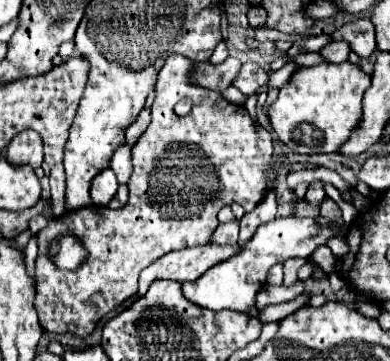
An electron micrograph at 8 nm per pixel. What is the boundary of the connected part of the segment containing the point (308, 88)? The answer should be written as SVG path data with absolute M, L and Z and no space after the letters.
M319 63L315 67L297 67L287 85L279 89L277 99L269 105L267 115L271 129L295 153L333 153L361 121L361 99L371 77L357 65Z

